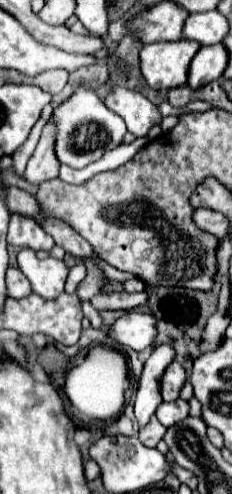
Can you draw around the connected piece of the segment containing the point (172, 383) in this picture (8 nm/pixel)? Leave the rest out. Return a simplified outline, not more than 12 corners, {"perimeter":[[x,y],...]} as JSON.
{"perimeter":[[177,361],[169,365],[161,381],[163,401],[179,399],[187,381]]}

